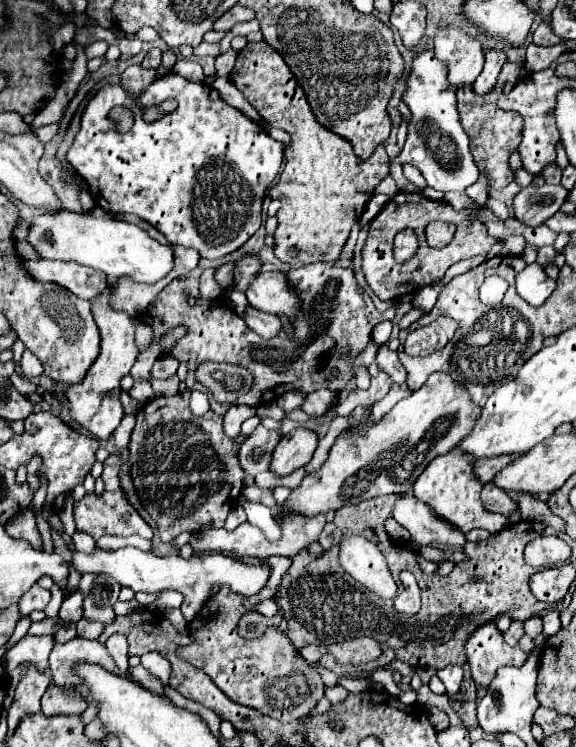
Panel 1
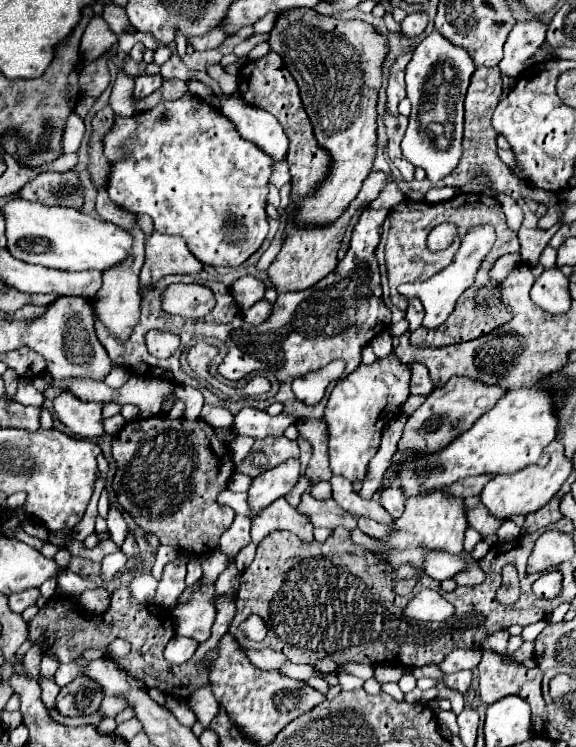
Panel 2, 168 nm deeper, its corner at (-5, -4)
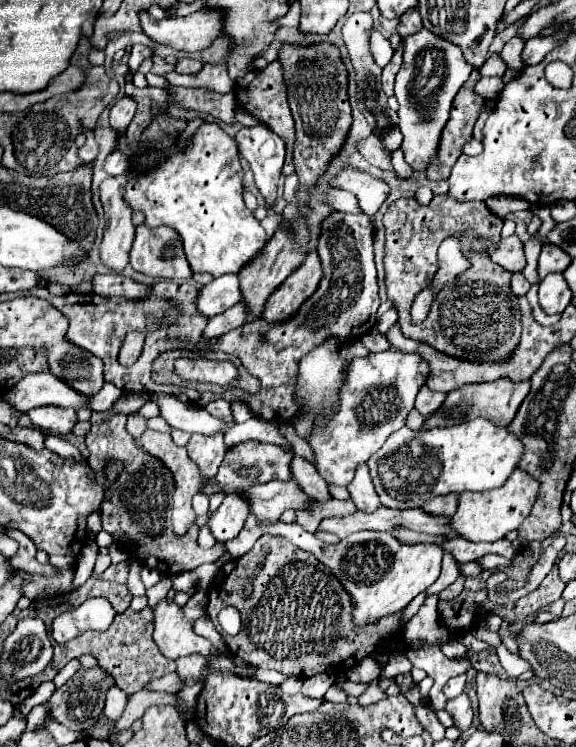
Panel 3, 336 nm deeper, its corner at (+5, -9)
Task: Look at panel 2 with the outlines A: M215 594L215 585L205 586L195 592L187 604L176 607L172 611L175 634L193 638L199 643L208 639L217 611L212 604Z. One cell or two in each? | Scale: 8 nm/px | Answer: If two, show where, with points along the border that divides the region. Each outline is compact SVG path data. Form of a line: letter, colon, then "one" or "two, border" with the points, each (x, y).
A: one

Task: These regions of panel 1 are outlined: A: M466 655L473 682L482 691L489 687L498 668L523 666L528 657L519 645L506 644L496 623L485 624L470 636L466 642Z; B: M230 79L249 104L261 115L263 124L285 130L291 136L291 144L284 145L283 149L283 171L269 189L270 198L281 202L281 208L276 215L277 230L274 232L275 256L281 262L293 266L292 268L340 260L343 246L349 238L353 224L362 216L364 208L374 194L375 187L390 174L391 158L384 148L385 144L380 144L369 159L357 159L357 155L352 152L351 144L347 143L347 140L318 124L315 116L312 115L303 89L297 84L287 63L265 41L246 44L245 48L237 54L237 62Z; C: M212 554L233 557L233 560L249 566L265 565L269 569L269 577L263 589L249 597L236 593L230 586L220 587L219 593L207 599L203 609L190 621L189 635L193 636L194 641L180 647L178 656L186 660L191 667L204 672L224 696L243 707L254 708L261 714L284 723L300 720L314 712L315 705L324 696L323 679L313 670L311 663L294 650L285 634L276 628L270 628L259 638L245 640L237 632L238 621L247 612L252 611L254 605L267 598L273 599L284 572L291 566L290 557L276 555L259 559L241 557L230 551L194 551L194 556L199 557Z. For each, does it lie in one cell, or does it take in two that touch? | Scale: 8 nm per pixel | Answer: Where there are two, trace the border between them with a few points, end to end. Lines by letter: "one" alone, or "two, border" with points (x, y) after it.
A: one
B: one
C: one

